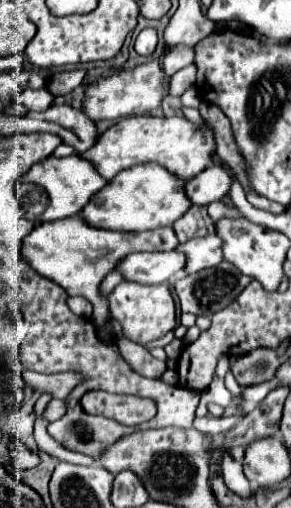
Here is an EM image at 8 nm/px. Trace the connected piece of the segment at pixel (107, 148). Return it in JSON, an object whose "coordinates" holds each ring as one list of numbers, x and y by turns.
{"coordinates":[[125,117,101,133,95,145,79,153,79,157,92,162,103,179,113,179,121,169,135,164,157,163,175,177,189,181,209,165,213,151,215,141,207,125,203,129,195,129,195,125,185,117]]}

